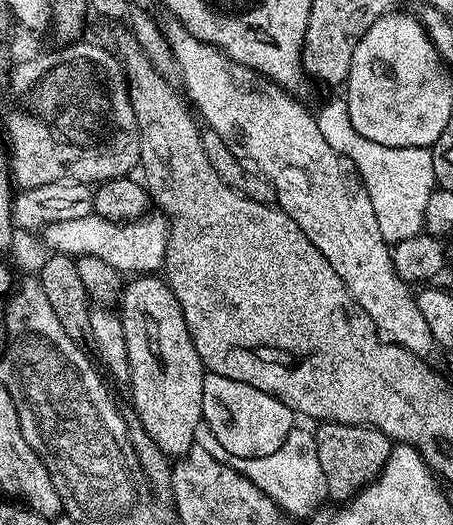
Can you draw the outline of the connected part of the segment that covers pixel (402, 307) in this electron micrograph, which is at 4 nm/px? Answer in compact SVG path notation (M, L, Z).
M169 20L163 29L173 53L173 66L181 69L184 93L200 121L254 162L252 165L277 193L276 205L299 224L307 240L339 272L339 280L347 284L347 292L371 316L381 339L407 348L420 358L432 359L437 341L427 328L427 320L423 320L423 312L419 312L410 283L395 272L393 251L379 232L371 196L367 196L352 160L323 140L316 113L278 82L231 60L217 46L191 36L183 23Z

